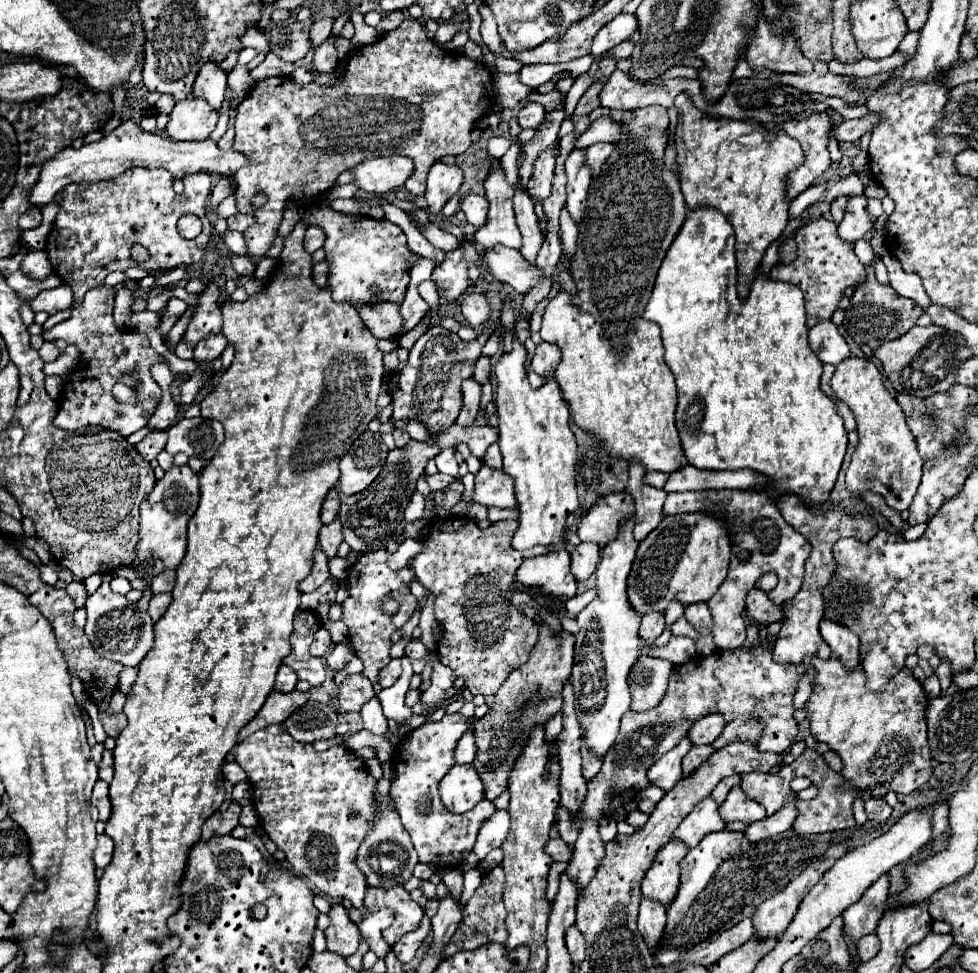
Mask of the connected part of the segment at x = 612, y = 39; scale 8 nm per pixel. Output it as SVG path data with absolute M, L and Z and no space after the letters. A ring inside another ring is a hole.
M619 14L611 22L607 22L593 38L591 54L601 56L613 46L625 42L633 32L637 30L637 18L635 14Z

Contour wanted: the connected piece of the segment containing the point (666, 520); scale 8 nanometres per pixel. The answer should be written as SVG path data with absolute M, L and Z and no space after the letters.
M707 512L663 516L661 524L639 542L629 574L629 602L643 616L645 612L665 612L667 602L677 598L683 606L707 602L727 576L731 558L731 534L725 518Z

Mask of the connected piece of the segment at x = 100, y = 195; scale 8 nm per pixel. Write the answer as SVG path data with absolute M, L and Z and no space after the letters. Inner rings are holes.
M129 168L129 172L109 180L69 184L57 194L61 210L53 222L45 252L53 272L73 288L73 304L81 304L85 292L99 286L107 274L137 266L129 256L129 248L135 242L143 244L151 254L149 260L141 264L145 270L189 266L205 256L207 242L211 238L211 222L205 218L205 200L211 194L211 176L205 176L203 172L197 176L185 176L185 190L181 194L175 194L173 182L175 178L163 168ZM183 214L195 214L203 222L203 232L193 240L185 240L177 232L177 220Z

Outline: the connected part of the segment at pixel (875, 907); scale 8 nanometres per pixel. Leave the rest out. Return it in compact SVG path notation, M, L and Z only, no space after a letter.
M881 876L877 882L873 882L867 892L855 902L851 904L845 912L845 934L849 938L851 948L857 946L859 938L865 934L875 932L877 920L883 912L883 906L889 898L889 876Z

